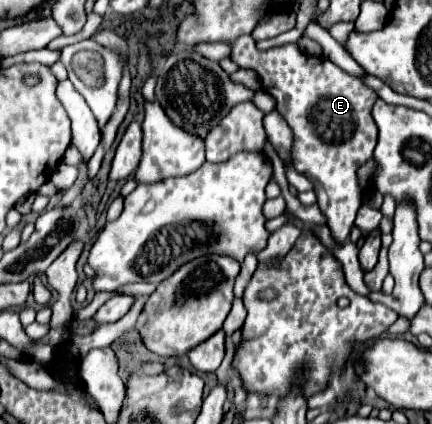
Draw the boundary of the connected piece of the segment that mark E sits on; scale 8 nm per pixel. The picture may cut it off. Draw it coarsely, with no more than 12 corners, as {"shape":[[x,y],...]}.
{"shape":[[298,44],[230,60],[254,70],[294,132],[332,236],[346,242],[372,158],[376,92]]}

